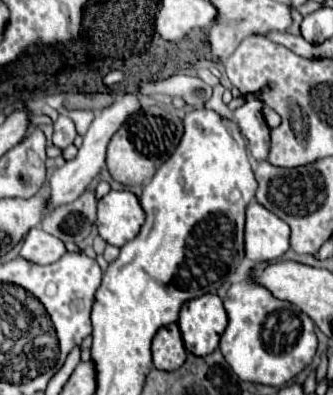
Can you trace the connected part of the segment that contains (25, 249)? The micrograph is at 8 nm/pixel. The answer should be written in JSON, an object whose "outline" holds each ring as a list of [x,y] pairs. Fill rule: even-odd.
{"outline":[[[40,227],[32,229],[22,245],[20,255],[28,261],[34,261],[38,265],[48,265],[58,261],[62,255],[66,253],[66,247],[60,239],[48,235],[46,231],[42,231]]]}

